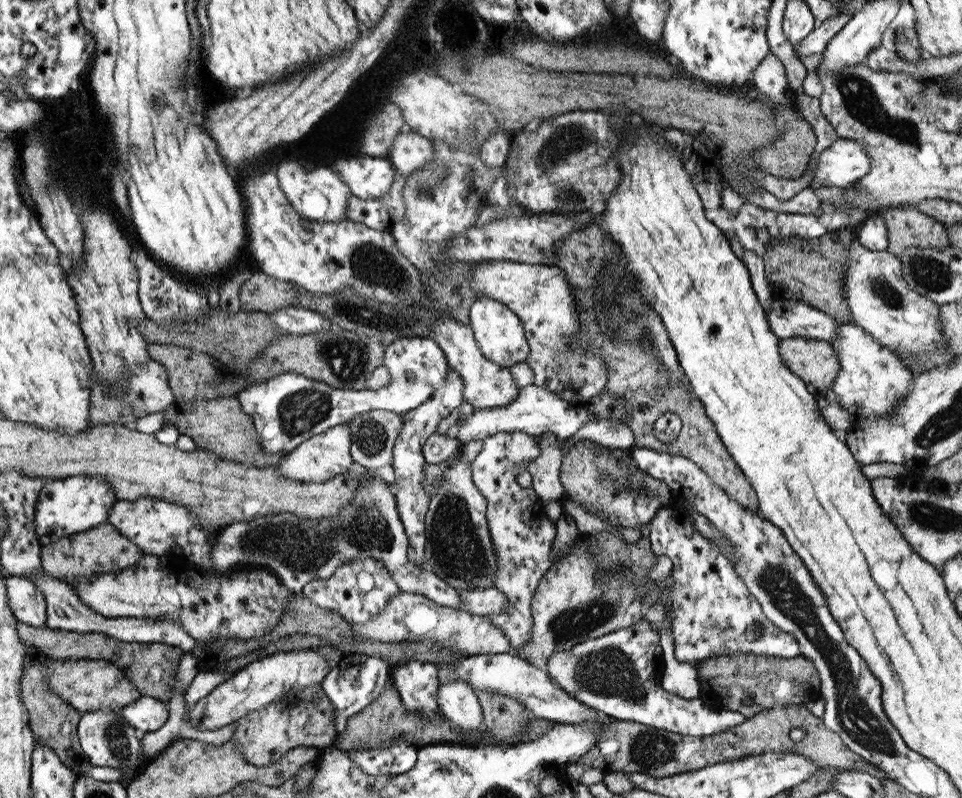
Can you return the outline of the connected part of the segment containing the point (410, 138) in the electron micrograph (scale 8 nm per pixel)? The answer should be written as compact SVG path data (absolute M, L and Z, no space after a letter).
M401 132L395 139L386 158L402 177L420 171L433 162L433 142L416 132Z

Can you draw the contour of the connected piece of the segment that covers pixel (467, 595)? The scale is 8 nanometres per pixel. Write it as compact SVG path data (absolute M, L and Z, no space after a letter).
M485 588L484 590L460 591L463 598L462 610L473 615L495 615L509 609L509 598L498 588Z

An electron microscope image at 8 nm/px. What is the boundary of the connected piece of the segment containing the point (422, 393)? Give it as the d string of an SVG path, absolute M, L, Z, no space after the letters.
M408 337L387 344L383 365L389 374L388 385L376 391L334 389L295 373L283 373L248 386L236 398L243 412L250 415L256 427L262 450L272 455L294 450L311 437L318 436L370 410L386 410L400 416L422 406L434 390L444 388L448 372L446 355L429 337Z

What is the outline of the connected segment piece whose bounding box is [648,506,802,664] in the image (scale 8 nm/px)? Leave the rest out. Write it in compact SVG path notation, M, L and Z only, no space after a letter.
M668 506L658 512L649 523L649 543L655 556L668 556L672 560L671 578L673 585L669 586L671 598L671 632L675 646L674 659L680 662L699 664L712 657L730 655L736 658L746 655L758 657L777 657L784 659L796 658L802 655L797 639L792 634L778 628L766 618L760 603L751 594L740 575L734 570L733 564L720 554L707 538L704 538L690 518L684 516L674 508Z

